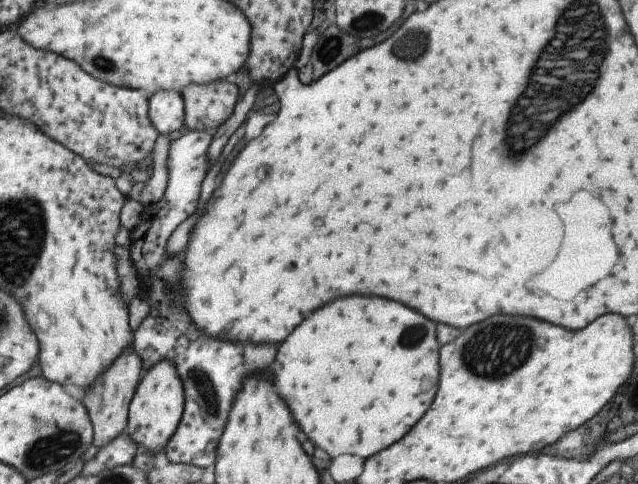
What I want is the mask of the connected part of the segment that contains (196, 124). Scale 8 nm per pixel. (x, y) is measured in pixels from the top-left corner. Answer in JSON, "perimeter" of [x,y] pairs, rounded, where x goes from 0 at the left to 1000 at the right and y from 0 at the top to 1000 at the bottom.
{"perimeter":[[[354,165],[292,178],[281,194],[287,207],[287,254],[296,271],[335,269],[335,260],[345,260],[364,236],[373,211],[370,178]]]}

